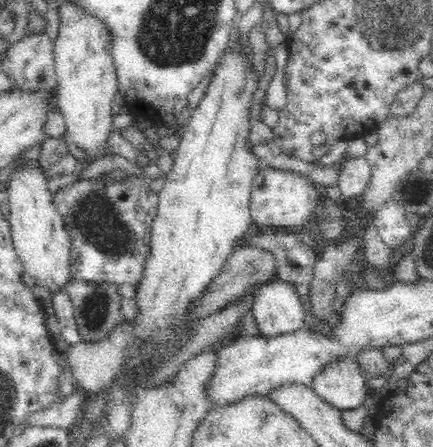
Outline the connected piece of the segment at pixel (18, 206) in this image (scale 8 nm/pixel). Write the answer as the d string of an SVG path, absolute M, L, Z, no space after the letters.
M21 164L12 171L6 183L9 194L9 222L11 237L24 273L36 284L56 294L74 279L71 273L71 240L64 221L53 201L53 193L48 190L42 168L23 168Z

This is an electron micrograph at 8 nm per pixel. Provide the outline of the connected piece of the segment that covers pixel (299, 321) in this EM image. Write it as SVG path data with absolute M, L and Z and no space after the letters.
M280 278L254 294L250 312L260 337L274 338L306 326L302 303L294 287Z

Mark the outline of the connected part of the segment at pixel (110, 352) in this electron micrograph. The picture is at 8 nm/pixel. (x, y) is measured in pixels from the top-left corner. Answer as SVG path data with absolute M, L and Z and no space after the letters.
M128 322L122 326L116 327L105 339L96 342L84 343L80 341L73 347L66 347L62 344L60 337L53 337L53 343L56 351L68 354L68 365L72 367L72 373L78 380L77 386L86 391L91 397L94 394L102 391L120 371L120 368L125 364L126 344L132 336L132 327Z

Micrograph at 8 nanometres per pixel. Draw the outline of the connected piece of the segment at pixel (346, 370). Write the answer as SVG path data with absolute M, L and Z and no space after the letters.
M336 359L313 379L315 394L333 408L350 410L370 405L372 393L367 378L355 360Z

